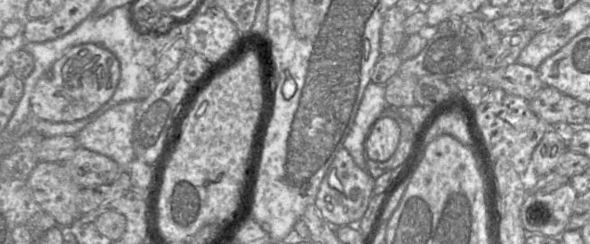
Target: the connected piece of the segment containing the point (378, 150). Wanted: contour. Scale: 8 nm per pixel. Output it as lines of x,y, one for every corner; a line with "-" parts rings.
380,117
372,126
365,140
365,161
381,162
397,148
400,140
400,127
390,117

